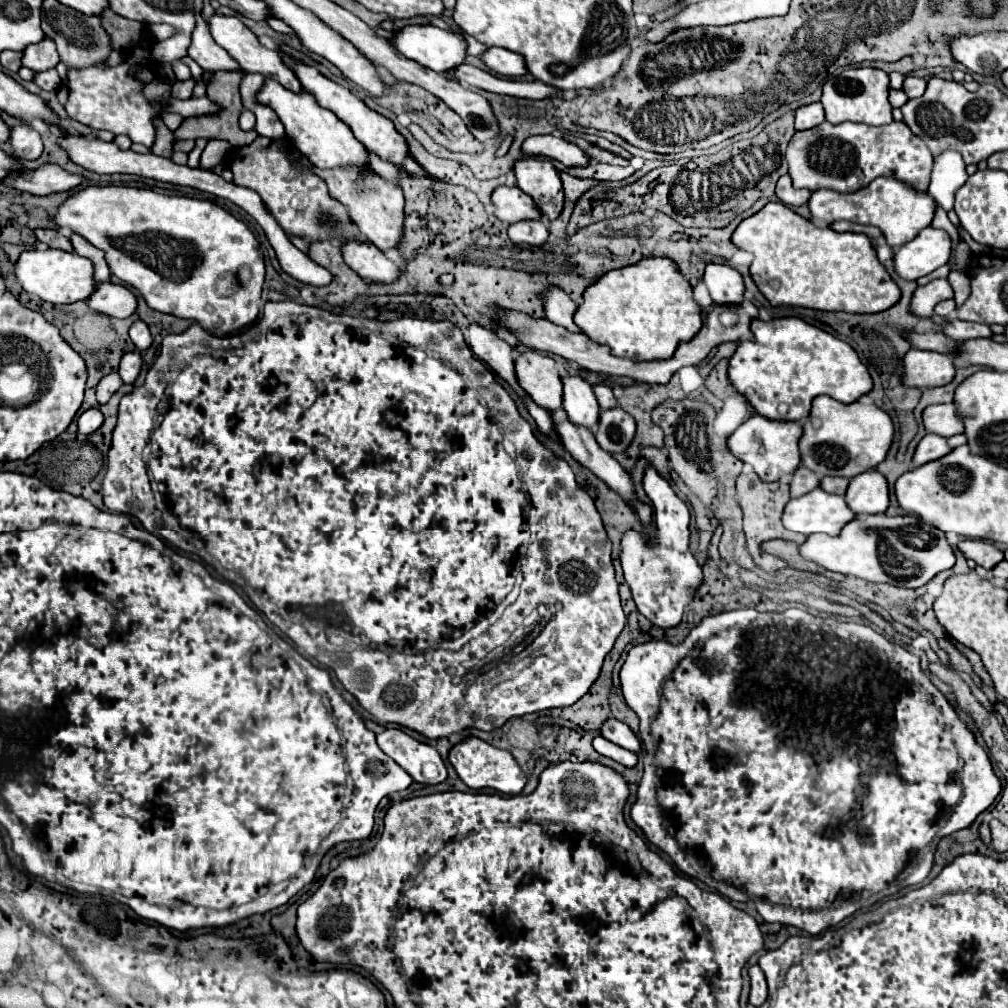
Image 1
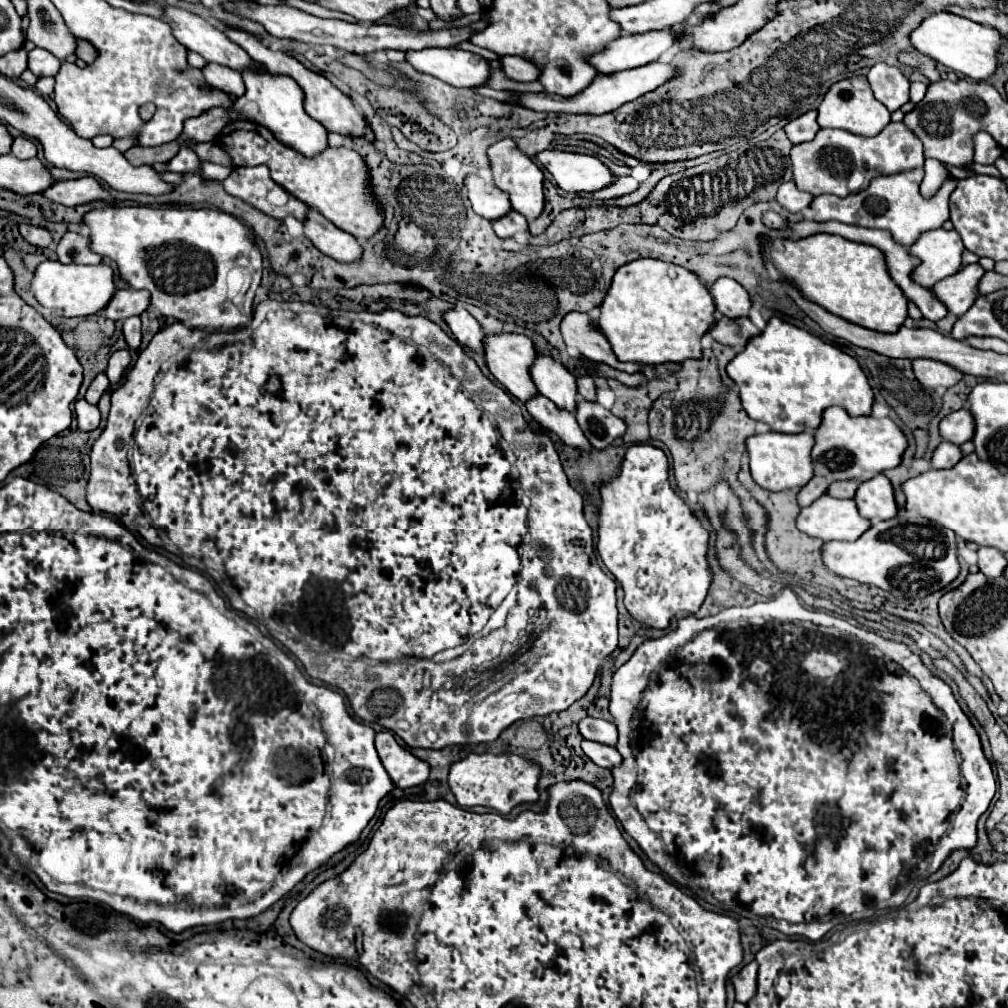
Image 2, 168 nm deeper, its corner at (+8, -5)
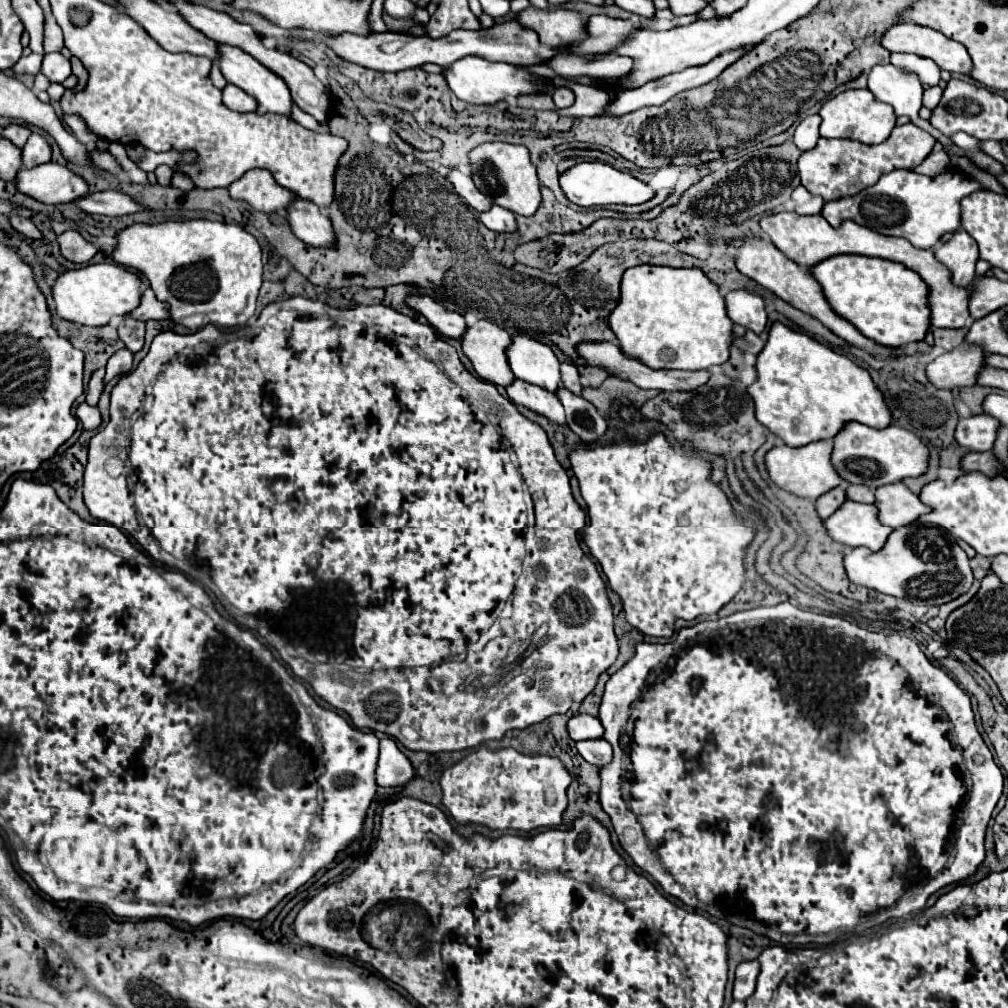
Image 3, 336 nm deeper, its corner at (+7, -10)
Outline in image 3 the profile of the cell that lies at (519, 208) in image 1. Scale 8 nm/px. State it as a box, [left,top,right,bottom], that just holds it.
[448,170,492,212]

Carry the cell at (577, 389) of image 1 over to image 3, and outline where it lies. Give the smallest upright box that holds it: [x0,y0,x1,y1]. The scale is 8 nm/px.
[506,336,562,394]

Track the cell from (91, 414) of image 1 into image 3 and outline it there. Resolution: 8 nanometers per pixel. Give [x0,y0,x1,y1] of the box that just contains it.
[76,402,100,430]

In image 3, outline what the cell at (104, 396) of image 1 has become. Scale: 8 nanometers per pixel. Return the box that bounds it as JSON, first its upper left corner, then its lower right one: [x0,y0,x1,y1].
[86,368,104,406]

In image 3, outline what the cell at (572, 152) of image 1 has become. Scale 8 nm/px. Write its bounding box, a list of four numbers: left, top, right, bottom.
[558,162,654,206]

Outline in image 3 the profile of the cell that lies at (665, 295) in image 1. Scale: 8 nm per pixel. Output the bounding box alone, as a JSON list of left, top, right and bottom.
[608,264,734,370]

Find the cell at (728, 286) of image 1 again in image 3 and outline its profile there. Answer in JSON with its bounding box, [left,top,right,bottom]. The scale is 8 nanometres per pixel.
[724,290,766,334]

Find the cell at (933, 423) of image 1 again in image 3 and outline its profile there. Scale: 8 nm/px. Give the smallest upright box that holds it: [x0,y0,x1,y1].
[954,414,1000,452]

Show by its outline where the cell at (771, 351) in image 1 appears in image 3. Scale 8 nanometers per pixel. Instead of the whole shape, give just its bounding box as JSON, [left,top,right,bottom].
[748,322,890,446]

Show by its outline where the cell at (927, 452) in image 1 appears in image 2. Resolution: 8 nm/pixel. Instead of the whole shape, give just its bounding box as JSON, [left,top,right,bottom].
[933,443,963,469]

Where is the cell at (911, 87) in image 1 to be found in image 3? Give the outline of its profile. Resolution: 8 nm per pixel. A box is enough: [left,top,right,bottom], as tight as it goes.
[922,86,942,108]

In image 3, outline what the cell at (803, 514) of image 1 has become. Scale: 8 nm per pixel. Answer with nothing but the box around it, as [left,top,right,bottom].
[822,500,892,550]

